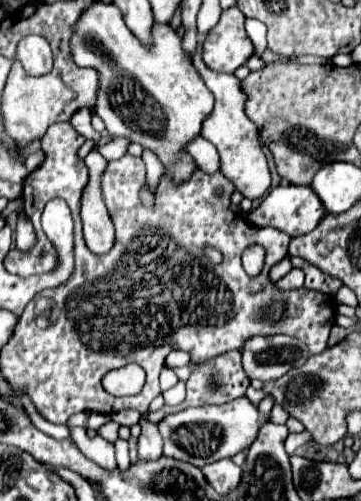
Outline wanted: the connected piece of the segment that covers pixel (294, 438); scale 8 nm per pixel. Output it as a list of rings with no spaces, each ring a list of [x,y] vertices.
[[[304,430],[302,433],[289,434],[285,441],[285,451],[289,456],[291,456],[298,447],[311,440],[312,437],[306,430]]]

